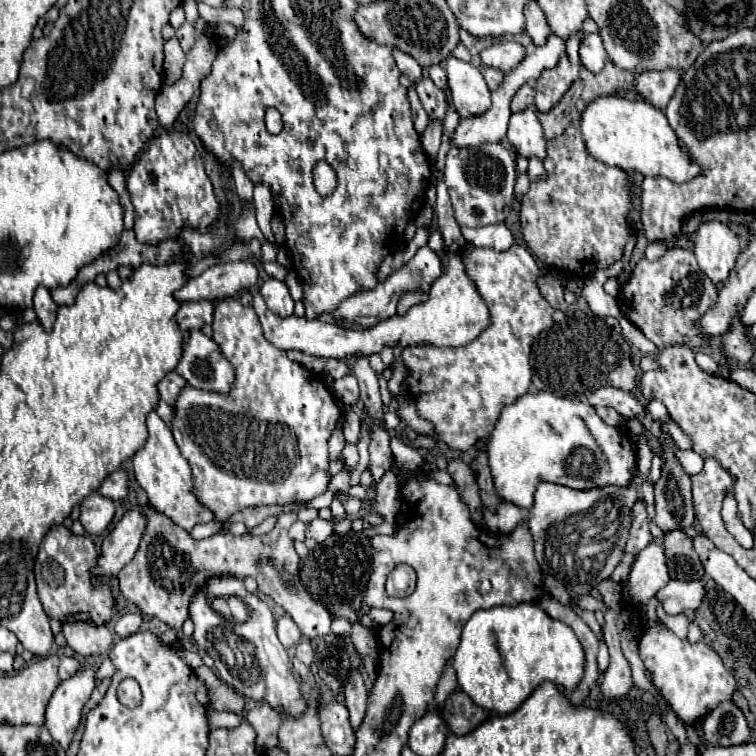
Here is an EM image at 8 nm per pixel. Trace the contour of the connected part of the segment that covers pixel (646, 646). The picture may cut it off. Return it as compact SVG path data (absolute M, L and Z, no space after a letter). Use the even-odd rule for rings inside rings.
M660 625L642 629L638 649L646 669L650 669L654 675L656 687L686 725L694 725L704 719L712 707L718 707L724 701L732 701L736 677L726 669L720 655L704 641L688 643L688 639L680 639L670 629Z

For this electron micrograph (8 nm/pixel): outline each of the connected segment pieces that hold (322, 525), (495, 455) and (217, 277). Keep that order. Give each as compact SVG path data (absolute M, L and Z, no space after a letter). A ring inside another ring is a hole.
M314 519L306 531L308 537L312 537L314 541L324 541L332 535L334 531L334 519Z
M540 391L536 395L522 395L516 403L504 407L488 443L488 465L492 473L492 481L500 499L514 503L516 507L530 509L534 503L534 491L540 481L560 483L572 489L592 489L604 485L626 487L632 477L632 469L636 467L636 451L626 431L614 429L606 425L594 411L592 405L582 401L570 401L566 397L558 397L548 391ZM600 435L610 435L608 453Z
M236 261L208 267L202 275L188 279L174 297L178 301L220 301L248 289L258 279L258 267L250 261Z

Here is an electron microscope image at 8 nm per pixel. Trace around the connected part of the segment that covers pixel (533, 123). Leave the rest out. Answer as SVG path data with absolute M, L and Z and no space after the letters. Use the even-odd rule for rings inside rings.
M526 109L510 117L506 139L518 157L524 157L524 159L536 157L544 161L546 137L544 137L542 123L538 121L534 109Z

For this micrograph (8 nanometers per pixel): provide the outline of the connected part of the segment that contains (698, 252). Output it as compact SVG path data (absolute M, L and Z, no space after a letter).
M708 221L698 227L694 239L694 255L700 269L712 279L712 283L722 285L736 265L736 257L740 253L736 233L720 221Z

